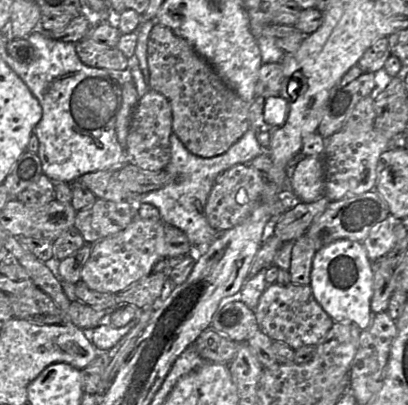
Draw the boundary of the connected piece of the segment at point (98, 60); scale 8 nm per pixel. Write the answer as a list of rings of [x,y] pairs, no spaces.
[[[90,38],[76,43],[75,50],[80,61],[92,68],[122,71],[129,67],[129,59],[116,47],[101,44]]]

